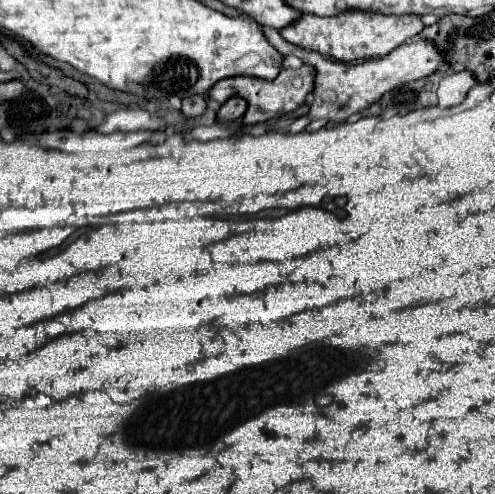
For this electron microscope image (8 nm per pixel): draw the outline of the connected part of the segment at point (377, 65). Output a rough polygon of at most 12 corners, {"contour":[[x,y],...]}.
{"contour":[[416,39],[360,65],[302,51],[314,67],[308,117],[328,123],[438,71],[444,53]]}

